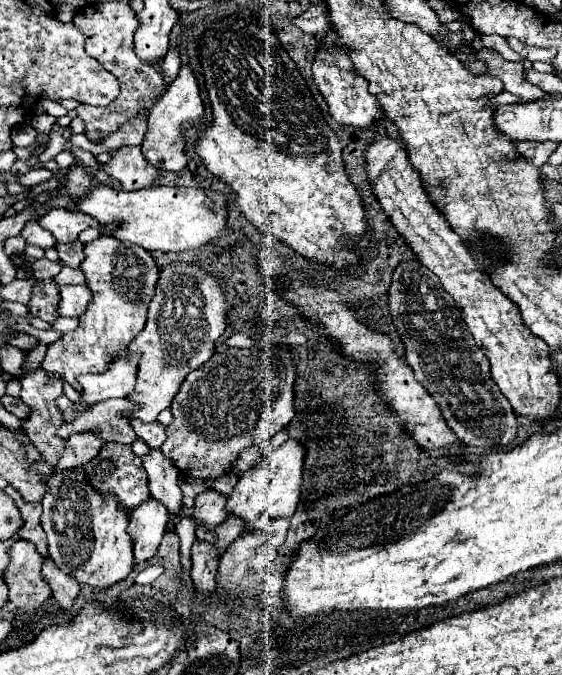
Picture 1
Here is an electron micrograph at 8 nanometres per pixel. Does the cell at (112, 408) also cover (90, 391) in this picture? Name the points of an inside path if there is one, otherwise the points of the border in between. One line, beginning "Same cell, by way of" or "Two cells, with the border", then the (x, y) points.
Two cells, with the border (62, 424), (74, 421), (79, 416), (79, 413), (97, 403), (101, 403), (101, 401), (127, 398)

